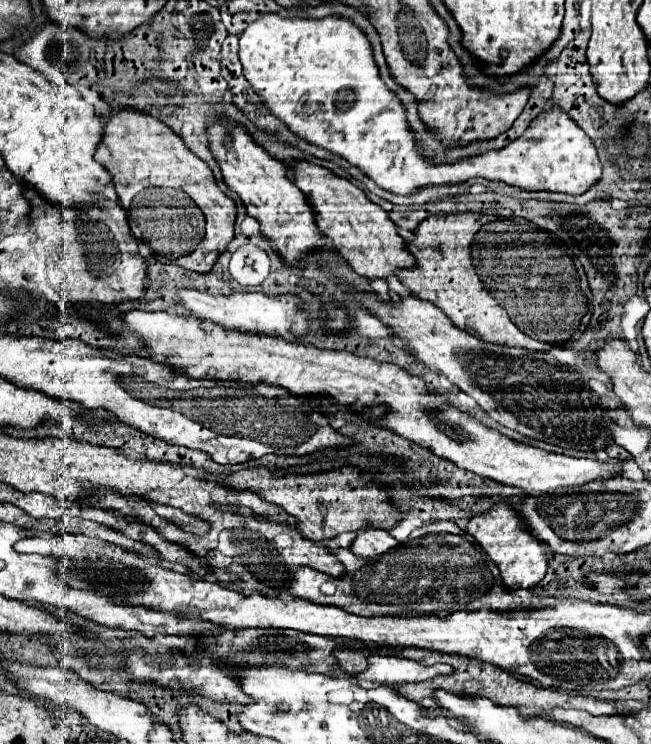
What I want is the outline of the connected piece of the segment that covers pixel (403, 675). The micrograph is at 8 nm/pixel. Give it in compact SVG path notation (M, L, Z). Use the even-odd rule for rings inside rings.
M374 652L368 656L368 670L360 676L350 676L356 684L364 688L372 688L378 684L400 684L400 682L424 682L438 674L450 674L452 668L448 664L422 666L414 660L404 660L396 656L380 656Z

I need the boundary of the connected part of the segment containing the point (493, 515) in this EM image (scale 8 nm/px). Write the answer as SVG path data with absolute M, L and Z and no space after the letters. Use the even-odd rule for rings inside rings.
M496 504L490 512L478 514L470 518L466 526L468 534L474 536L474 540L484 548L484 552L490 556L490 560L498 566L502 584L510 590L514 588L534 588L548 570L548 560L544 554L544 546L524 528L520 526L518 514L506 504Z

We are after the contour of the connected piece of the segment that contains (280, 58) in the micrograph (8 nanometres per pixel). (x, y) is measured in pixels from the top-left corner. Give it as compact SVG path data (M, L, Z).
M276 14L260 16L260 20L250 24L240 36L240 62L244 68L244 78L260 96L260 102L268 108L268 112L280 118L290 132L308 144L342 156L350 162L350 166L356 166L364 176L372 178L376 186L398 196L410 196L428 186L462 184L472 178L504 182L522 190L548 190L578 196L590 190L602 178L602 164L592 140L582 132L582 128L576 128L576 124L572 124L564 112L560 114L558 108L542 112L518 140L510 142L502 150L460 160L458 164L430 164L416 148L414 134L406 124L404 106L400 104L398 96L384 86L366 36L346 18L328 16L322 20L288 20Z

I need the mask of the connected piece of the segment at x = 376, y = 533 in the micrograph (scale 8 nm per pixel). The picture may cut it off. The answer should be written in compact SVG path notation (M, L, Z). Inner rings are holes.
M366 528L362 532L358 532L354 544L352 544L352 552L360 558L368 558L368 560L376 560L380 554L396 548L398 542L386 532L386 530L378 530L378 528Z

